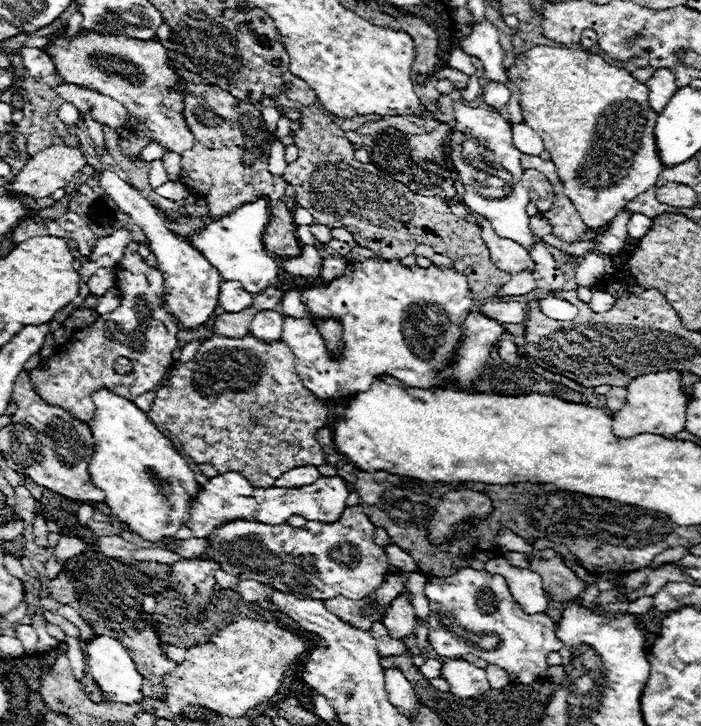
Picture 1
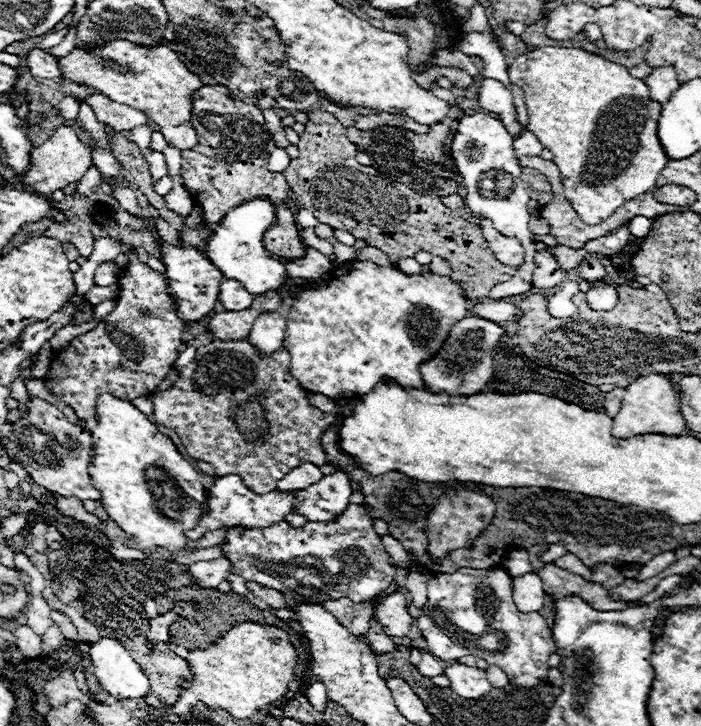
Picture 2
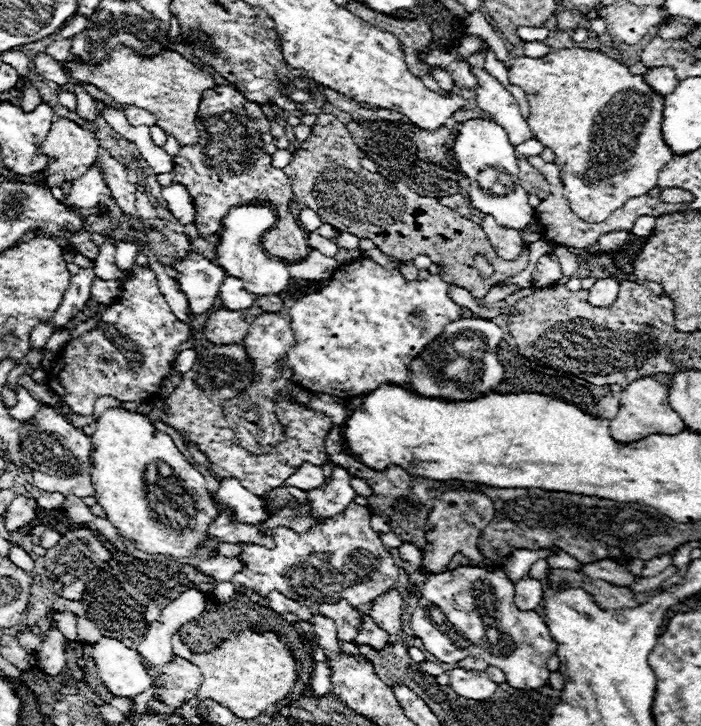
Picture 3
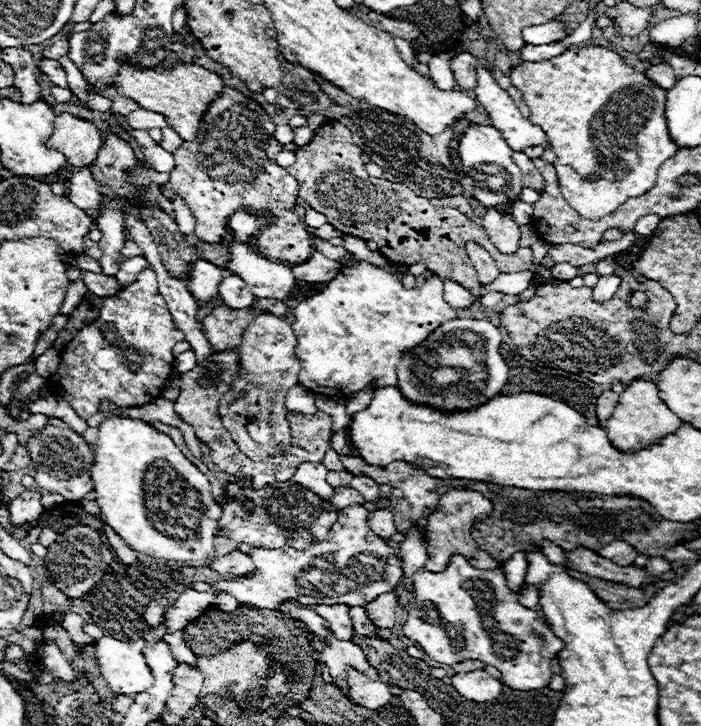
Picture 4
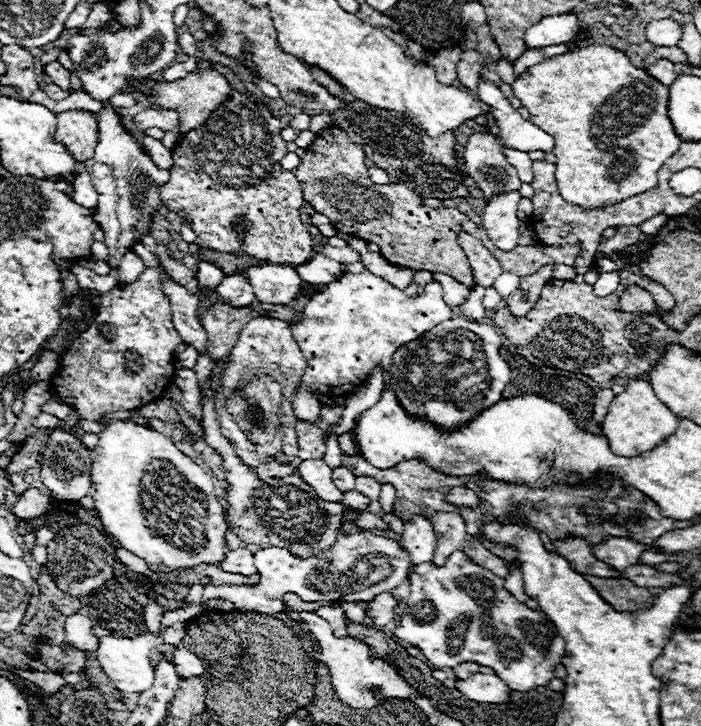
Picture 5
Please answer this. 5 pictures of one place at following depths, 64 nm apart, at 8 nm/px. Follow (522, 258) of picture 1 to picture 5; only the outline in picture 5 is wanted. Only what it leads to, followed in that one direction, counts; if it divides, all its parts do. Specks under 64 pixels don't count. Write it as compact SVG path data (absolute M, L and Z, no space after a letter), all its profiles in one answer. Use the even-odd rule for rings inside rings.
M508 192L488 200L484 208L482 226L486 228L490 240L500 250L512 250L518 246L518 238L520 238L520 230L518 230L520 220L516 216L518 202L520 202L520 192Z

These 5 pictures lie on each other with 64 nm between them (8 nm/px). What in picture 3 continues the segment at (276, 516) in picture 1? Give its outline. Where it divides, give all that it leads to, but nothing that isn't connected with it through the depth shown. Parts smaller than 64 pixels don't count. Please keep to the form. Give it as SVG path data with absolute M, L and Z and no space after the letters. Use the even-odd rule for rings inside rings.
M334 466L332 478L326 478L316 490L308 490L308 506L314 518L332 518L348 508L356 498L356 492L350 486L350 474L342 466ZM224 478L220 480L220 486L214 494L216 506L230 508L232 520L244 522L244 524L260 524L268 518L264 500L252 492L248 492L238 478Z

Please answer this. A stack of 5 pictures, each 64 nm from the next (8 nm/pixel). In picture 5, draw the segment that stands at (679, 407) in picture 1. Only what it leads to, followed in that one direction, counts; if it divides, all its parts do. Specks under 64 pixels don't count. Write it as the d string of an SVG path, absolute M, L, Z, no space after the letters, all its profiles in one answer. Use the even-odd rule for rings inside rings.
M630 380L626 390L614 398L610 412L602 422L602 432L608 438L610 450L620 456L638 456L642 452L648 452L676 428L678 416L656 398L652 386L646 380Z

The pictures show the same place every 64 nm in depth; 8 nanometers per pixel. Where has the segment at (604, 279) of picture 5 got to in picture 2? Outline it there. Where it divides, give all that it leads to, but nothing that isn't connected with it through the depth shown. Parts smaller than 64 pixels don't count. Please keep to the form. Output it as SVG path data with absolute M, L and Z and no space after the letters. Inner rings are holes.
M598 280L588 290L586 300L588 300L592 310L612 310L616 306L616 302L618 302L618 294L610 284Z

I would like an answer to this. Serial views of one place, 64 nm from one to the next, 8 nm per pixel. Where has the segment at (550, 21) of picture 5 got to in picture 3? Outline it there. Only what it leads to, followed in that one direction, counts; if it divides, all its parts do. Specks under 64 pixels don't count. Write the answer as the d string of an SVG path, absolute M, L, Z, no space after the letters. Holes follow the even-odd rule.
M520 26L516 30L516 34L524 40L524 42L544 42L548 38L548 30L546 28L528 28L528 26Z

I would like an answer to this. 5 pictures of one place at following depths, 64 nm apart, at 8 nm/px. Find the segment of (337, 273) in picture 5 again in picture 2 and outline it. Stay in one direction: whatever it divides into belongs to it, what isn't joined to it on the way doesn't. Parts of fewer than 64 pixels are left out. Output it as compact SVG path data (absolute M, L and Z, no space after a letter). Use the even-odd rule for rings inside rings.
M306 248L302 258L290 260L284 266L286 266L288 276L292 278L322 278L332 268L330 258L326 258L314 248Z

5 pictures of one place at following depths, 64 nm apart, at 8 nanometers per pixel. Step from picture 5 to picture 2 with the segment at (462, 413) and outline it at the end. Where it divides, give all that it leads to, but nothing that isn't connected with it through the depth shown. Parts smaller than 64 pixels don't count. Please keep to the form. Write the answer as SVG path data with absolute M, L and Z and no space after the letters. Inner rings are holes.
M468 316L456 326L452 326L452 334L444 342L444 348L438 352L438 356L426 364L420 366L422 378L426 382L426 390L432 392L450 392L450 394L460 394L460 396L472 396L480 394L482 388L492 380L492 352L500 338L504 336L504 330L486 318L480 316Z

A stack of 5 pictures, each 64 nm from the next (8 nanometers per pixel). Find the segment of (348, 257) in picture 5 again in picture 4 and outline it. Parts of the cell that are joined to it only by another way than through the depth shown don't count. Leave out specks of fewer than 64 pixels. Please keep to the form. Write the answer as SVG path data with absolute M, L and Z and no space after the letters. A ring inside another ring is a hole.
M314 236L314 248L320 250L326 258L338 258L340 260L346 254L346 250L342 246L332 246L328 240L322 240L318 236Z

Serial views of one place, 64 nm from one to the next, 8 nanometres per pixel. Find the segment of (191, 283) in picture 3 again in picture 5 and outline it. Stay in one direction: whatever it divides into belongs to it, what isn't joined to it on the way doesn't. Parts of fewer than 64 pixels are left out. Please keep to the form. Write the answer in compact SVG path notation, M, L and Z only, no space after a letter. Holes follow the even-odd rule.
M202 260L202 262L198 264L196 280L198 280L198 288L204 290L204 292L214 290L214 288L218 286L218 282L222 282L224 276L226 276L226 274L224 274L218 266L214 266L214 264L210 264L210 262L204 262L204 260Z

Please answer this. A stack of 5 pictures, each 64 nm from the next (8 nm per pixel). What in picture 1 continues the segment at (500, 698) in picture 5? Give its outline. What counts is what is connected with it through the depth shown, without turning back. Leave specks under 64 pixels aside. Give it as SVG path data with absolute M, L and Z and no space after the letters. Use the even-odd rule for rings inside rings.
M450 658L442 662L440 676L450 684L450 692L460 698L474 698L490 688L486 672L482 668L468 664L462 658Z

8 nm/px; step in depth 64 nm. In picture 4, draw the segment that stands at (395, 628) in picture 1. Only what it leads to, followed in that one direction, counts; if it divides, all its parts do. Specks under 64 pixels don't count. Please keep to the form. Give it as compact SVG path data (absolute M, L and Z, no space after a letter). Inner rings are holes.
M394 592L380 594L376 600L368 602L366 614L378 628L392 630L396 626L396 608L398 608L398 596Z

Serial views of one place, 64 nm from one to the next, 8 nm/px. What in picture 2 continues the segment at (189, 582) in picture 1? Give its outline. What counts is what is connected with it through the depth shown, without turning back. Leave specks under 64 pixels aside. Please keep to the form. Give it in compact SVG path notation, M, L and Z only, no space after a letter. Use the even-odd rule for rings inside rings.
M226 558L188 564L188 572L192 574L194 584L198 584L200 588L216 588L230 574L230 568L232 566Z

